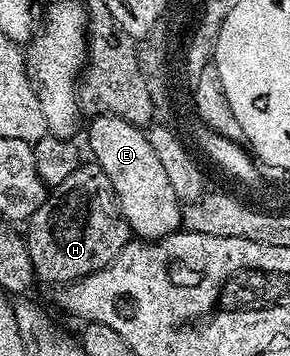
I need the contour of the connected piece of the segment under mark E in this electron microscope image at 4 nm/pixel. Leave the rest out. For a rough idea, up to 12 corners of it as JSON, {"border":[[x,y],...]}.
{"border":[[96,116],[90,159],[138,239],[180,231],[183,209],[146,131]]}

